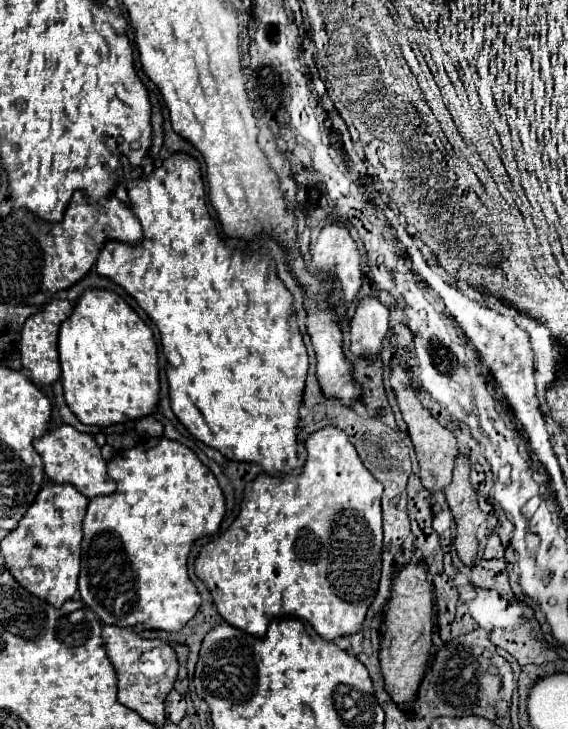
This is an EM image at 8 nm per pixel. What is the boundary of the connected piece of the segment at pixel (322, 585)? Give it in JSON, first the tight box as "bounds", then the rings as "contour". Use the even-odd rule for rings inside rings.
{"bounds":[196,427,382,641],"contour":[[[336,427],[320,429],[312,437],[308,437],[306,451],[308,451],[308,459],[306,459],[304,471],[298,477],[276,479],[276,477],[268,477],[268,475],[258,475],[256,481],[246,487],[246,497],[244,497],[244,503],[242,503],[242,511],[240,511],[238,519],[234,521],[234,525],[230,527],[230,531],[216,537],[214,543],[208,543],[206,549],[196,559],[196,575],[208,585],[218,613],[224,617],[224,621],[228,625],[232,625],[232,627],[236,627],[236,629],[240,629],[248,635],[254,635],[254,637],[264,635],[268,625],[270,625],[270,619],[280,619],[280,615],[294,615],[298,619],[308,621],[314,627],[314,631],[320,637],[324,637],[326,641],[334,641],[338,637],[360,633],[366,611],[370,609],[370,605],[376,597],[376,591],[378,591],[380,567],[382,567],[382,509],[380,509],[382,483],[376,481],[376,477],[372,477],[372,473],[368,473],[368,469],[364,469],[358,453],[350,445],[346,433],[336,429]]]}

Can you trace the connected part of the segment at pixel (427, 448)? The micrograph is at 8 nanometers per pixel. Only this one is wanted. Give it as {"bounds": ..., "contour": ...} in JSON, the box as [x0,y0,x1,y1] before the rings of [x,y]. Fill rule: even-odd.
{"bounds":[390,357,458,493],"contour":[[[392,357],[392,359],[390,359],[390,367],[392,367],[390,385],[392,385],[394,393],[396,393],[396,399],[398,399],[402,417],[404,417],[404,421],[406,421],[406,425],[408,425],[408,435],[410,435],[412,445],[414,445],[414,451],[416,451],[416,455],[418,455],[422,485],[424,485],[428,491],[432,491],[432,493],[442,491],[442,489],[452,481],[454,459],[456,459],[456,455],[458,455],[456,437],[454,437],[446,427],[442,427],[442,425],[430,415],[428,409],[422,407],[422,403],[420,403],[418,397],[416,397],[416,391],[414,391],[412,385],[410,385],[408,373],[400,367],[398,357]]]}

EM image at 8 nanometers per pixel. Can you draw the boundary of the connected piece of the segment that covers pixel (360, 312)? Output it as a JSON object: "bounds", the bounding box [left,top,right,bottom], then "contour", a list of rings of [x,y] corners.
{"bounds":[350,297,390,359],"contour":[[[364,297],[350,321],[354,355],[362,353],[370,359],[380,355],[380,345],[388,333],[388,313],[390,309],[380,303],[378,297]]]}

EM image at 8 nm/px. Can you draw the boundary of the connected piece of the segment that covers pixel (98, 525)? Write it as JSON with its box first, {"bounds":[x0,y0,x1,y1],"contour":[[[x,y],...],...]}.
{"bounds":[80,437,226,631],"contour":[[[158,437],[158,439],[148,439],[142,445],[128,449],[128,451],[120,451],[118,455],[114,455],[108,461],[108,475],[116,481],[118,489],[116,493],[108,495],[108,497],[94,497],[88,503],[88,511],[84,517],[84,539],[82,539],[82,569],[80,569],[80,595],[82,601],[102,619],[102,623],[106,625],[116,625],[116,627],[136,627],[142,625],[148,631],[180,631],[198,611],[200,607],[200,595],[196,591],[196,585],[190,581],[188,577],[188,557],[192,551],[192,545],[196,539],[204,537],[204,535],[216,535],[220,529],[220,523],[224,519],[226,513],[226,499],[224,493],[214,477],[214,473],[196,457],[196,453],[192,449],[188,449],[186,445],[178,443],[178,441],[170,441],[166,437]]]}

